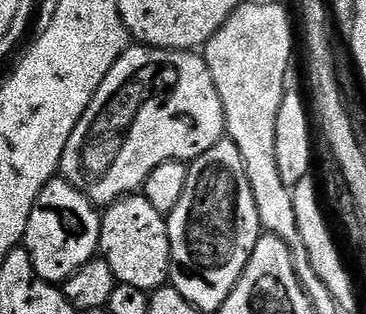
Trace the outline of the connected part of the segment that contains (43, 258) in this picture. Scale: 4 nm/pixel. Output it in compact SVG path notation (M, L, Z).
M63 176L50 179L34 200L22 243L38 277L53 284L63 284L71 274L78 272L78 268L97 257L100 220L97 207L85 194L78 192L78 188L71 186Z

